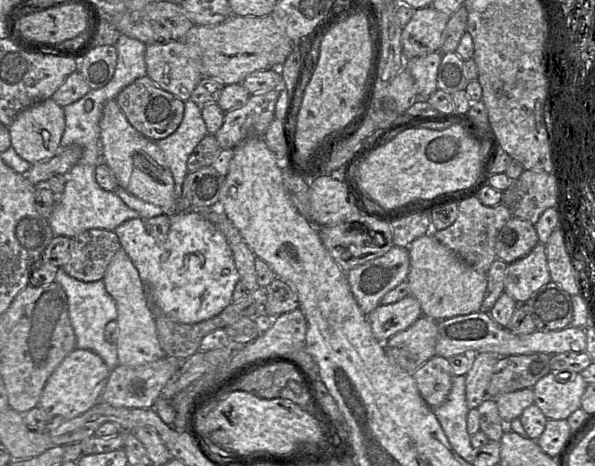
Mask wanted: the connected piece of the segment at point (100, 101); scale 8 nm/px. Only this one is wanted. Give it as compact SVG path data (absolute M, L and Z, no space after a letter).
M122 35L115 47L117 49L117 64L111 80L102 88L88 92L92 108L98 105L97 118L100 122L103 108L110 100L116 100L118 94L136 79L147 75L145 63L146 46L141 41Z

